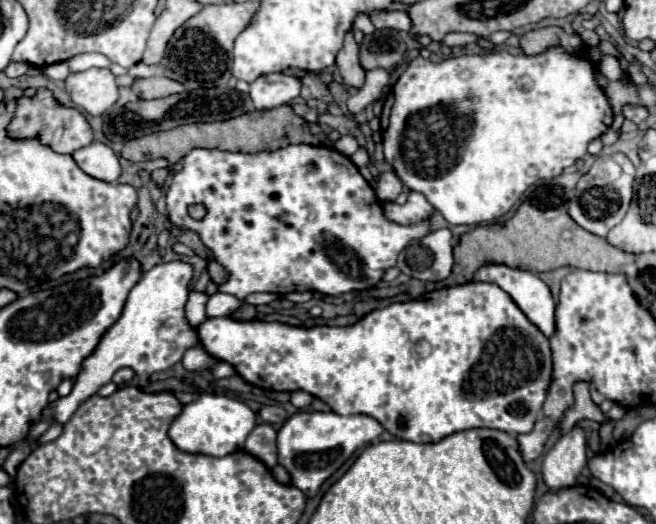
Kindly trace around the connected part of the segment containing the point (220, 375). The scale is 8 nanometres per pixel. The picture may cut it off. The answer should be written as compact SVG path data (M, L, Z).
M215 363L213 367L211 367L211 375L215 377L215 379L225 379L225 377L231 377L231 375L235 375L235 369L231 371L231 367L233 365L229 365L229 363Z

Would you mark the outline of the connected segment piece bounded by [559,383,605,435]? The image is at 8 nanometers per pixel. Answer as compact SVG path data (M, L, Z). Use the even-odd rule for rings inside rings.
M577 383L575 385L575 403L573 407L565 413L563 421L561 421L561 427L559 427L559 433L565 435L569 433L569 429L573 429L583 417L585 419L591 419L591 421L597 421L601 423L605 419L605 415L601 413L601 409L597 405L593 405L591 397L589 397L589 389L587 389L587 383Z

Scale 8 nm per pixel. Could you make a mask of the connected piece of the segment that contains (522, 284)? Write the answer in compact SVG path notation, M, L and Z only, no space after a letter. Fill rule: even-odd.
M483 265L481 269L477 269L477 273L471 279L473 283L495 283L499 285L505 293L509 293L509 297L515 301L515 305L525 313L525 317L537 325L537 329L541 329L543 335L553 335L555 329L555 301L551 297L549 287L531 271L521 271L521 269L511 269L507 265Z

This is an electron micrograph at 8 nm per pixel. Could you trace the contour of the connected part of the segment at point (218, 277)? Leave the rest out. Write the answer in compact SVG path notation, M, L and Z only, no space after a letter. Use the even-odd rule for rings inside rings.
M209 261L209 275L211 275L211 279L213 279L217 285L221 285L221 283L225 283L225 281L229 279L227 269L225 269L223 265L219 265L217 261Z

